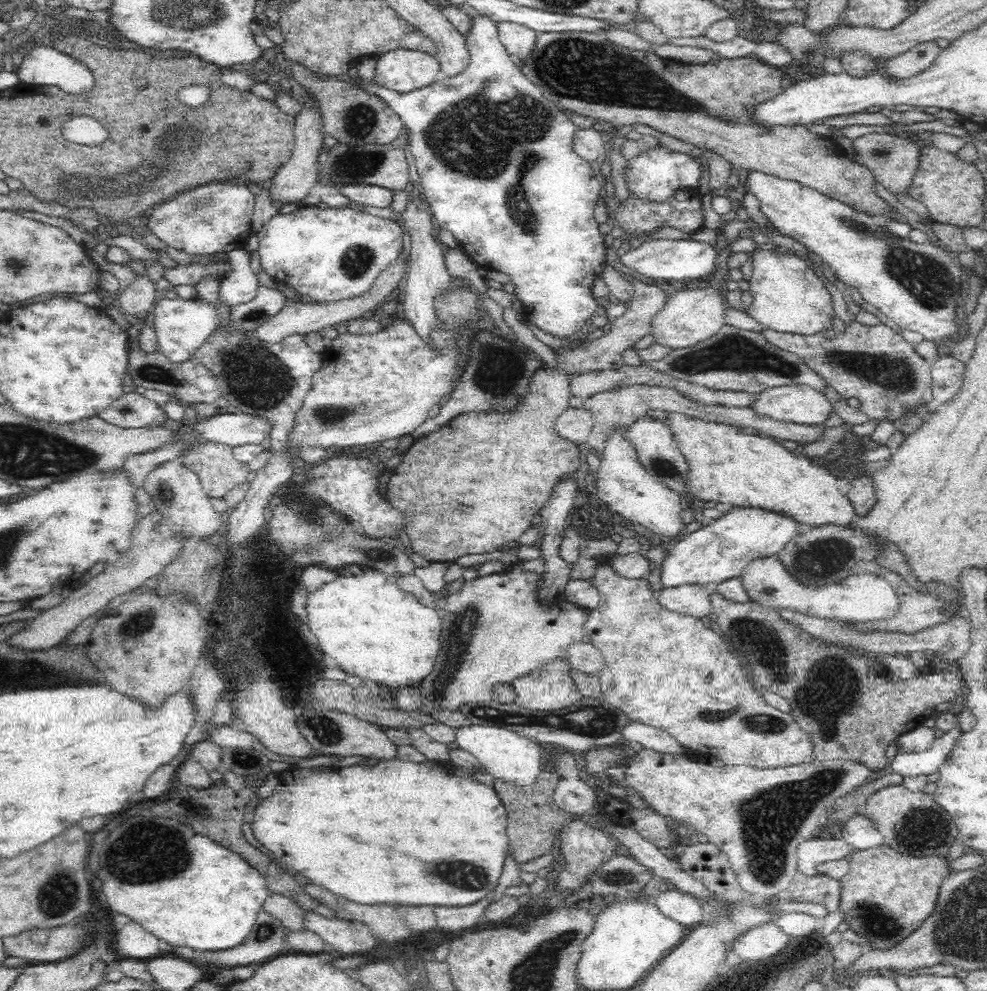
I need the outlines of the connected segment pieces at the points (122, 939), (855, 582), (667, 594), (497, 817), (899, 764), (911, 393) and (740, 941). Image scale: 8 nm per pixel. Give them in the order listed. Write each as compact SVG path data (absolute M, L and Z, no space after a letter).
M137 922L125 924L116 935L120 954L128 958L150 958L158 954L158 940L151 932L144 930Z
M778 556L757 559L750 562L740 580L749 600L768 609L788 609L806 616L826 620L850 622L876 622L890 620L898 614L900 600L891 584L874 574L852 574L834 584L802 584L782 565Z
M682 584L676 588L663 588L656 597L666 610L701 619L712 617L711 589L704 584Z
M396 759L374 763L357 764L334 770L316 771L315 768L288 768L278 773L279 784L269 796L255 806L251 829L259 843L270 850L282 862L286 862L300 872L313 885L327 888L330 892L351 900L356 904L378 905L398 904L402 906L449 906L461 907L474 904L488 896L499 883L503 873L503 864L509 848L507 835L507 812L494 788L480 784L468 776L451 776L438 761L427 760L423 763L401 761Z
M956 726L937 738L930 750L924 752L900 751L892 760L892 770L902 776L916 776L918 774L935 773L946 762L952 752L955 740L962 734L961 728Z
M854 322L846 326L844 334L837 334L833 340L818 334L790 334L762 328L760 335L770 345L792 353L804 361L816 374L842 398L858 398L861 411L867 417L886 422L896 422L915 415L920 407L926 407L931 413L933 392L931 389L930 362L920 357L914 345L902 337L900 331L890 329L884 323L877 326L865 326Z
M761 924L760 928L751 928L737 938L732 949L743 959L758 963L778 954L790 939L790 935L776 924Z

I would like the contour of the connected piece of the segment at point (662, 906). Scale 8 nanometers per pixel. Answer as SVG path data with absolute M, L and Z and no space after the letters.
M663 887L654 898L659 911L679 922L682 926L690 926L704 921L702 917L702 901L693 894L682 892L677 888Z

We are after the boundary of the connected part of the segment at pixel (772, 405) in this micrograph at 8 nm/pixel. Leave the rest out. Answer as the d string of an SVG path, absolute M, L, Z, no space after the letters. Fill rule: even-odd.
M806 384L767 388L757 393L751 408L762 416L798 424L820 424L835 411L824 393Z

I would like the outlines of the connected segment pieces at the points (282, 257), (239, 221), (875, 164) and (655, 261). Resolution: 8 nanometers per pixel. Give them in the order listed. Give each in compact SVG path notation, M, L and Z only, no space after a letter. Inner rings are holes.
M301 206L298 210L289 214L276 214L268 220L262 228L255 233L259 240L259 256L261 269L274 278L284 280L291 293L297 293L301 299L307 299L313 302L330 302L330 300L342 300L346 298L354 298L360 296L362 292L366 292L370 286L374 284L377 276L390 266L399 256L404 248L407 247L407 239L405 230L400 221L392 221L390 219L373 216L363 212L362 210L353 210L346 208L324 208L320 209L318 206Z
M214 181L178 192L153 208L147 226L164 244L190 254L216 254L242 249L252 234L255 194L246 186Z
M867 133L853 140L856 163L870 169L875 179L893 196L909 194L907 190L913 181L916 169L920 168L920 147L902 135Z
M644 238L644 242L635 249L630 249L623 256L619 256L620 262L636 270L648 278L662 282L680 282L684 284L688 281L696 281L702 276L706 276L715 270L716 248L706 242L692 240L672 240L672 239L652 239Z

